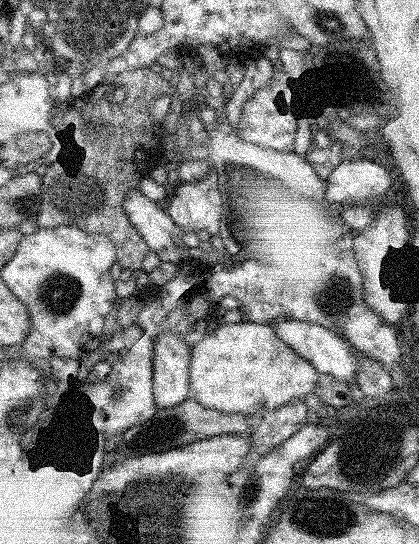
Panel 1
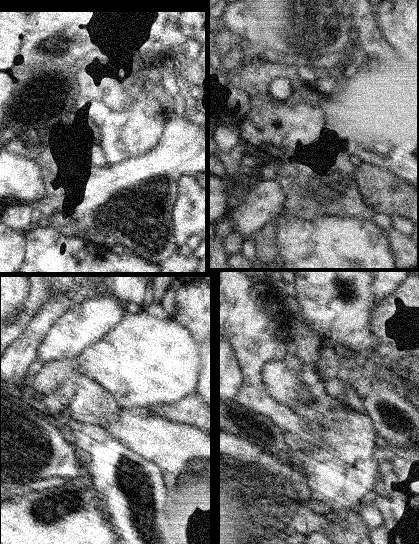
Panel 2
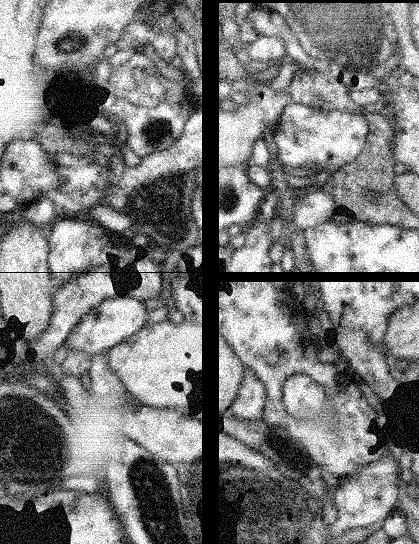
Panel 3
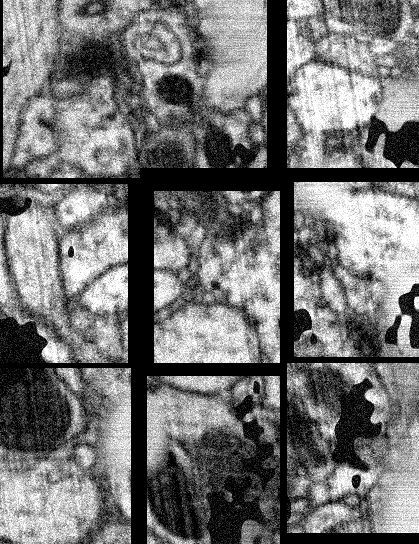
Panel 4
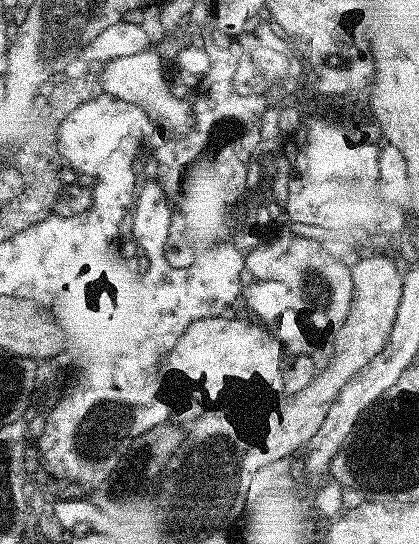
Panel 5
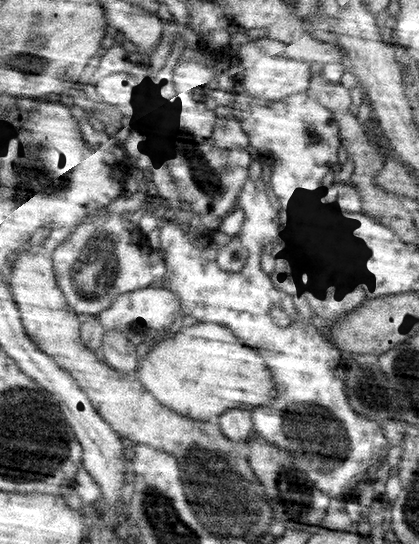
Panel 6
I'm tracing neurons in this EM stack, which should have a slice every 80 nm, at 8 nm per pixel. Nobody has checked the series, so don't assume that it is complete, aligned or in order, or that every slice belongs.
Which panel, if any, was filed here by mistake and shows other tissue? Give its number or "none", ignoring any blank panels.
none

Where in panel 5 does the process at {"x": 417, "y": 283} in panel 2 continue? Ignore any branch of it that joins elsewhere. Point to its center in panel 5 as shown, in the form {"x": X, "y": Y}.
{"x": 21, "y": 327}

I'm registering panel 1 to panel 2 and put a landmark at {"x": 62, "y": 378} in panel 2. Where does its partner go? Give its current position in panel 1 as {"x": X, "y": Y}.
{"x": 321, "y": 390}

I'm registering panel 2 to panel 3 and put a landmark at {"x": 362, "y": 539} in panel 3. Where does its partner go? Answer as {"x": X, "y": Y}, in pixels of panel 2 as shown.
{"x": 338, "y": 525}

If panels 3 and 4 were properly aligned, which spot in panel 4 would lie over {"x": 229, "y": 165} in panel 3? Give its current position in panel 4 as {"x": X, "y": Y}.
{"x": 223, "y": 121}

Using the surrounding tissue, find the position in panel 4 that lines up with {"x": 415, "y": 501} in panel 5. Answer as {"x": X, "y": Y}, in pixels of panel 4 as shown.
{"x": 0, "y": 460}

